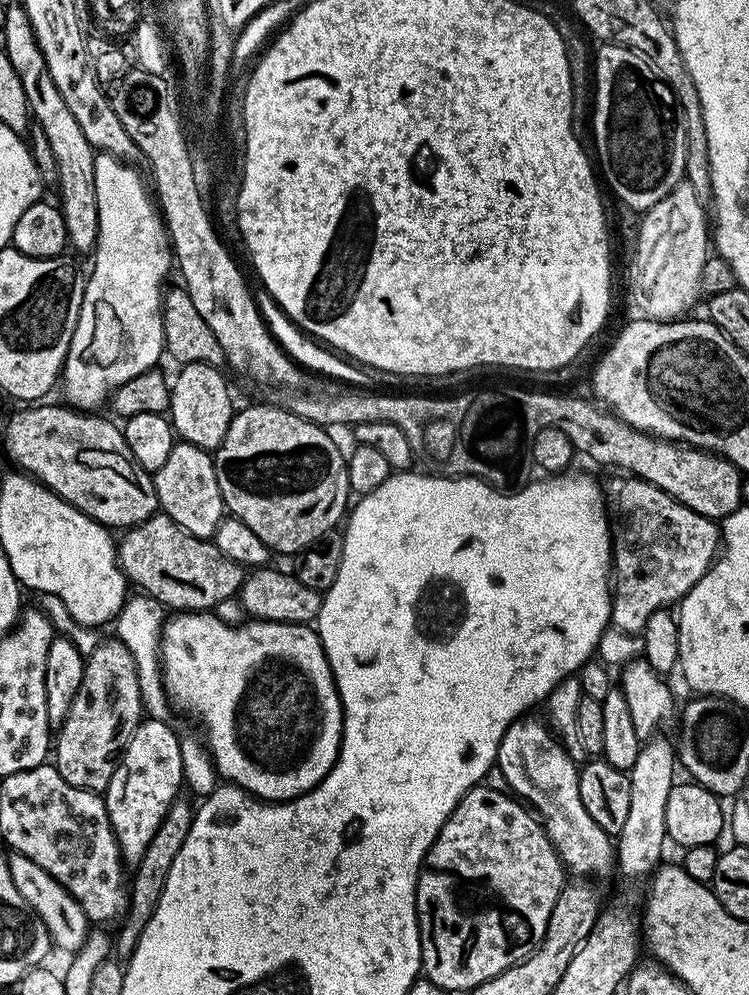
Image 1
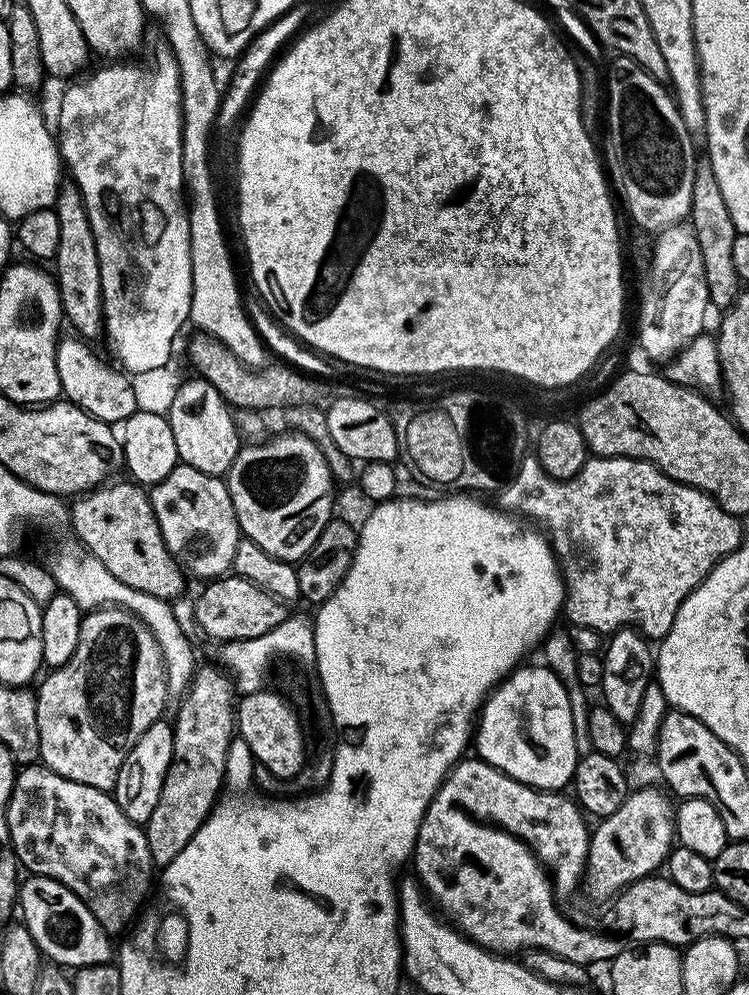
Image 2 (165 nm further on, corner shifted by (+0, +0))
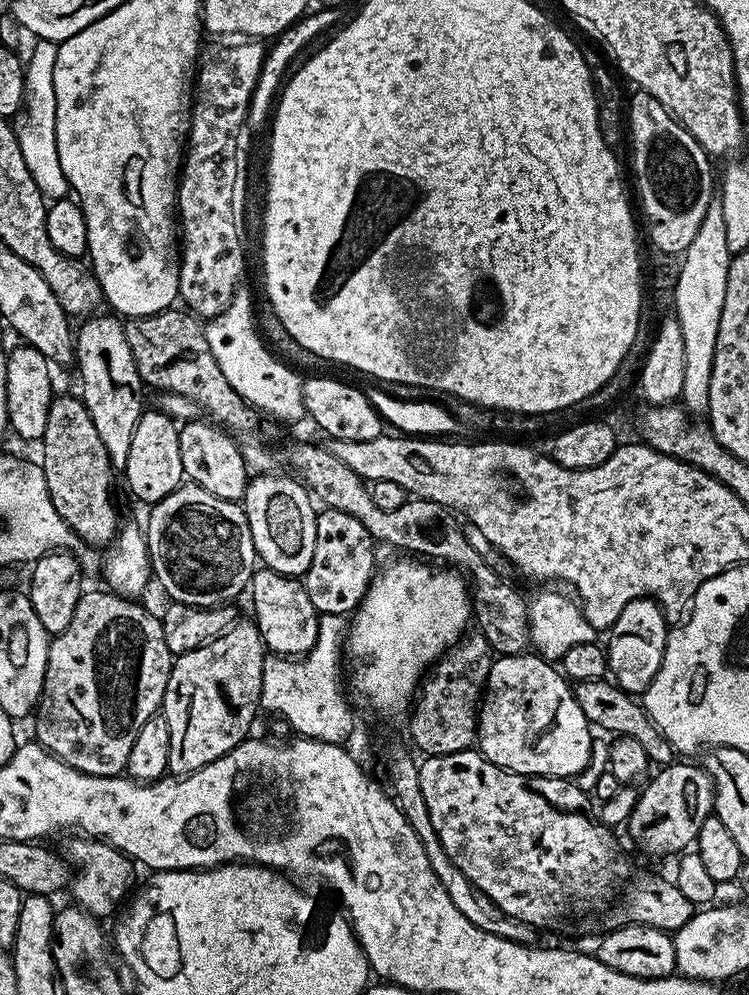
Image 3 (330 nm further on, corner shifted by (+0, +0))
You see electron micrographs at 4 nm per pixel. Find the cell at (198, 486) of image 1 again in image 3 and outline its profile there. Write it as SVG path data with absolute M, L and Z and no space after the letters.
M191 482L181 483L166 498L151 505L146 523L148 537L148 559L152 561L152 574L155 583L164 587L169 601L189 604L195 608L215 608L227 605L241 591L247 589L252 574L258 567L258 557L254 538L250 534L250 522L243 507L235 500L218 498L210 490Z

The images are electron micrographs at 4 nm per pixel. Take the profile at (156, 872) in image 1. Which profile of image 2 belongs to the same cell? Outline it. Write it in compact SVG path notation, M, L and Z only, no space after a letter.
M208 664L205 668L204 665L197 667L187 692L179 701L180 709L177 710L176 720L174 719L172 724L174 734L172 761L166 770L166 778L162 782L162 794L158 794L158 806L154 806L154 814L150 814L144 828L146 842L150 846L152 863L160 870L163 870L170 862L174 862L174 858L178 858L178 854L182 854L186 842L190 842L190 838L194 838L198 826L202 826L202 822L211 814L212 807L220 799L224 788L226 754L230 742L234 738L238 696L234 691L233 677L223 667L213 664Z

